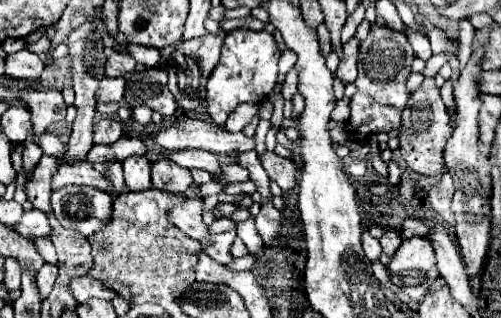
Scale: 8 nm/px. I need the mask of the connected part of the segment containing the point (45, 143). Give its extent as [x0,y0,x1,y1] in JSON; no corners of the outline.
[38,132,64,158]

